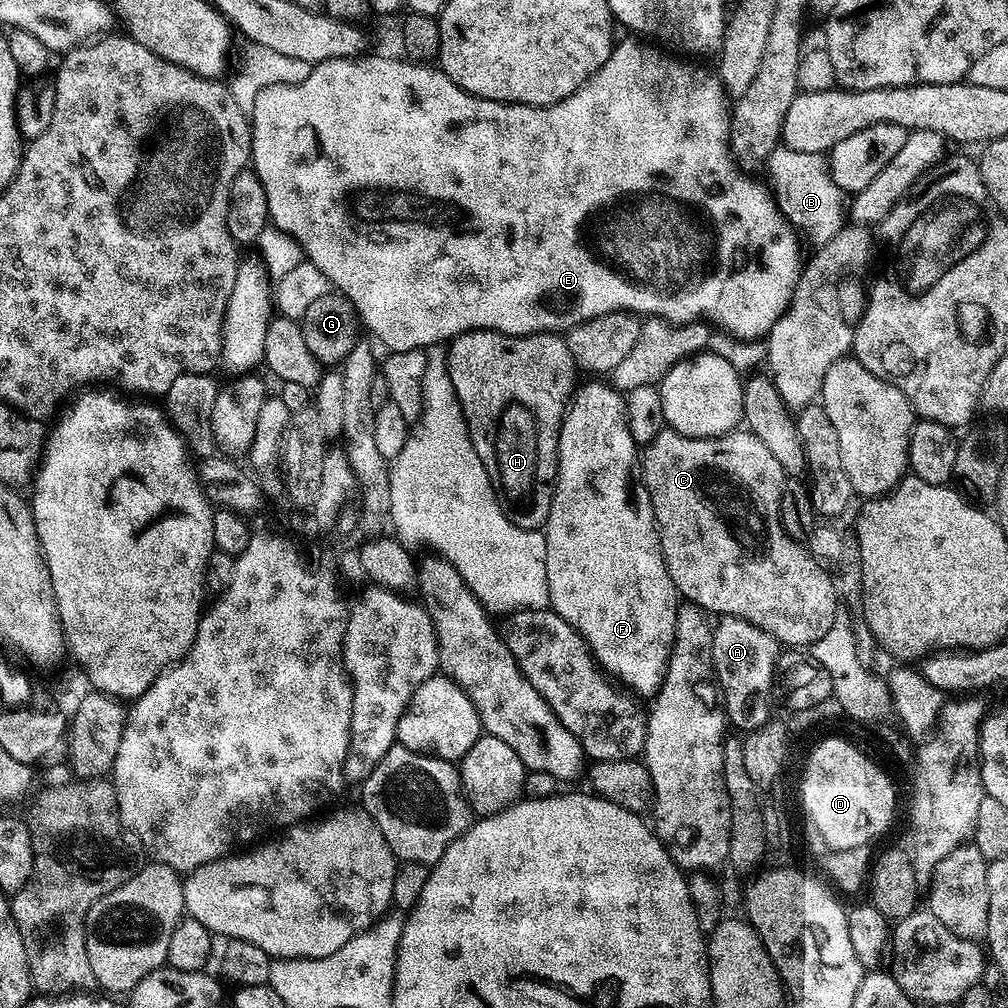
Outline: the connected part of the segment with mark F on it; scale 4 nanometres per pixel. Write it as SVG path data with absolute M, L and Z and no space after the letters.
M605 382L605 384L583 384L581 383L575 389L565 411L564 421L560 423L560 437L556 451L556 483L552 490L552 505L550 506L548 521L542 529L546 538L548 603L553 612L557 612L566 622L570 622L570 626L580 633L580 637L588 643L588 650L591 652L593 660L600 665L609 677L615 678L625 689L631 690L637 697L648 696L647 698L652 698L655 697L662 686L674 646L678 593L670 574L666 570L666 562L660 549L660 534L656 531L656 515L652 509L650 494L643 482L636 482L636 485L632 488L632 471L635 473L638 468L638 446L630 434L628 421L624 418L625 397L608 382Z

